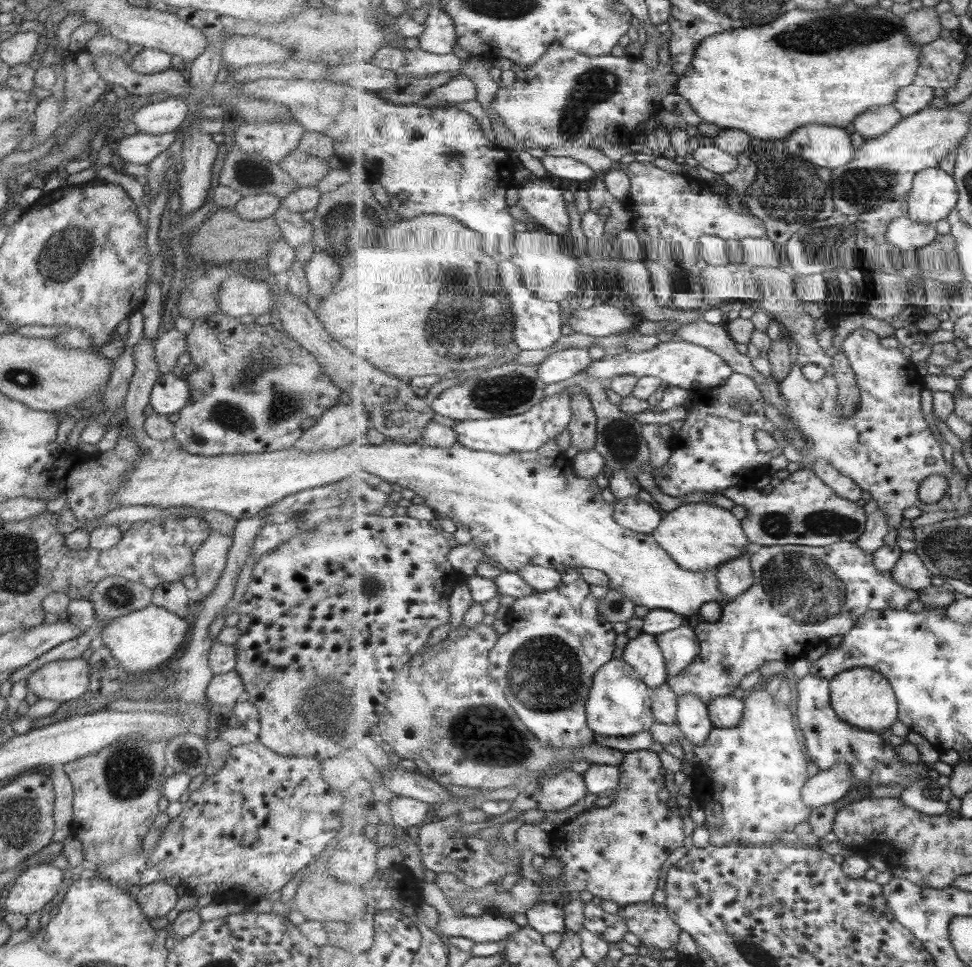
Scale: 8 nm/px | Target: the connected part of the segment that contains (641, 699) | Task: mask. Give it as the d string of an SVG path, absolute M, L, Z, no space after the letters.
M623 658L607 662L595 676L586 711L588 725L597 737L632 737L649 731L658 721L653 710L651 689Z

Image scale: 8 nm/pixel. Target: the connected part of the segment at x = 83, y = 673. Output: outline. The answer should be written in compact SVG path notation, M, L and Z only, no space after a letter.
M81 658L47 662L40 667L39 670L31 672L24 679L27 692L33 693L38 699L48 698L61 703L71 700L71 698L79 698L81 694L85 694L88 690L89 677L87 677L87 670L89 670L89 667L87 661L81 660Z

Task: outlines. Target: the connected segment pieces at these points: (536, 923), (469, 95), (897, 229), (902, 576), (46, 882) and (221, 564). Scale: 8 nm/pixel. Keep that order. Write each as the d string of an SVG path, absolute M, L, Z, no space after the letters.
M540 902L526 912L527 922L541 934L566 932L566 910L555 904Z
M461 73L455 76L449 84L430 90L420 104L437 108L441 102L461 104L469 100L477 100L477 88L469 78Z
M909 215L897 218L889 225L888 239L894 247L904 251L913 248L923 248L931 244L938 237L935 224L925 224L911 220Z
M913 551L903 552L890 576L903 588L919 592L931 586L933 580L933 574L925 566L924 560Z
M37 863L21 871L7 892L3 906L6 912L25 916L48 906L61 892L59 884L65 875L49 863Z
M211 531L199 545L199 548L193 553L192 565L194 566L194 571L192 575L196 578L197 588L202 596L193 602L198 603L206 594L212 593L211 589L215 586L215 583L225 568L226 556L231 543L232 534L224 535L217 531Z

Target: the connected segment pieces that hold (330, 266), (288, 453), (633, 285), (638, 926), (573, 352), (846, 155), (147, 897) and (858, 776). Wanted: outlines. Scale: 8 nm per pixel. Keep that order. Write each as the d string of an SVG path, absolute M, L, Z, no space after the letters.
M315 249L306 263L304 274L309 292L322 299L341 278L342 261L336 260L323 250Z
M142 338L135 345L134 348L134 363L135 368L131 377L131 380L128 384L128 389L124 398L124 410L125 410L125 419L122 422L123 426L127 426L132 434L132 439L137 442L140 446L140 454L138 454L138 459L124 472L124 482L120 484L117 488L114 488L110 495L116 500L117 504L123 506L133 506L133 505L153 505L160 507L193 507L195 509L205 509L205 510L218 510L228 514L233 517L237 521L239 519L251 518L259 513L261 510L264 510L265 507L272 505L274 502L281 500L281 498L286 497L289 493L295 494L295 492L299 492L300 490L310 489L314 486L325 486L331 484L332 482L337 482L342 478L345 478L349 475L354 475L356 472L360 472L363 474L364 472L368 472L374 474L375 476L379 475L381 478L384 478L387 482L390 482L392 485L396 486L397 489L400 488L408 488L414 491L416 494L421 496L424 499L424 503L429 507L433 507L433 510L436 510L439 513L444 514L450 520L454 520L455 522L459 522L463 526L466 526L472 536L472 542L478 544L478 548L480 548L486 556L494 558L501 566L504 566L509 572L519 572L522 567L526 567L529 565L539 565L546 566L549 568L555 568L558 570L559 567L577 567L577 568L594 568L600 571L605 572L605 574L610 578L610 589L618 590L628 596L636 606L647 606L649 610L667 610L673 611L677 615L681 617L685 616L693 616L693 614L699 615L699 610L707 604L707 602L717 602L719 606L723 608L726 602L724 601L724 594L721 592L720 580L716 575L716 572L711 571L690 571L685 570L684 567L680 565L673 557L666 551L664 548L661 548L657 539L651 534L646 535L630 528L621 526L619 522L616 521L614 515L614 505L607 500L603 500L603 494L601 494L601 488L597 486L597 482L595 479L590 478L581 478L578 475L572 463L564 455L564 452L558 452L557 446L559 446L559 442L556 439L549 439L540 449L534 450L533 452L514 452L511 454L497 454L494 452L487 451L478 451L471 450L469 447L463 446L463 444L457 442L450 446L449 448L437 448L434 446L425 446L420 441L416 443L400 443L388 440L383 444L371 445L371 444L348 444L333 450L318 450L318 451L300 451L295 447L291 447L285 450L271 451L266 453L241 453L241 454L218 454L217 456L203 456L199 454L189 454L185 452L180 447L180 444L174 440L173 437L167 438L167 440L155 440L145 434L143 430L144 417L143 411L145 406L147 406L150 390L152 389L153 383L157 380L157 377L160 375L158 371L157 363L154 359L154 349L156 343L152 341L153 338Z
M644 261L619 262L620 267L614 275L621 278L618 286L621 292L627 293L636 304L643 319L653 322L670 320L681 325L698 319L699 310L681 310L658 304L657 296L653 291L651 272Z
M641 902L623 907L619 913L627 921L630 932L645 946L655 946L660 950L675 949L681 940L682 928L669 914L665 904Z
M568 348L549 354L542 363L538 364L538 374L549 386L577 376L592 362L588 348Z
M809 124L793 131L786 142L793 155L831 171L847 166L857 154L849 132L835 126Z
M155 881L140 887L135 901L149 919L165 916L178 900L175 887L165 881Z
M809 673L797 684L798 701L796 716L800 730L805 738L807 752L819 771L829 770L837 763L849 763L854 770L853 788L860 784L903 785L904 790L916 780L933 776L923 765L905 764L899 759L897 748L890 746L881 738L882 733L861 730L851 726L841 718L832 705L830 681Z

